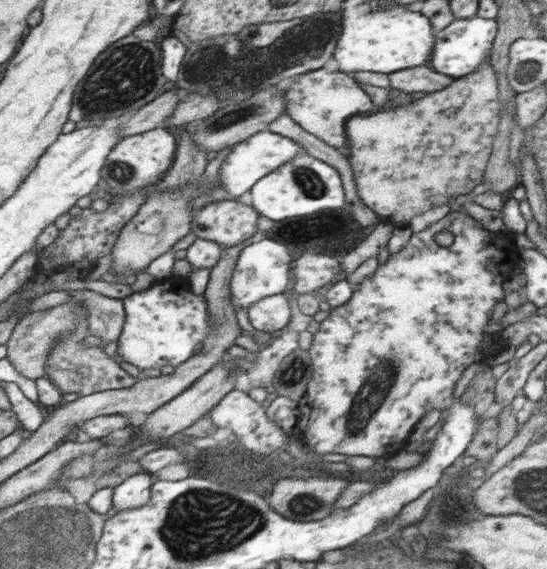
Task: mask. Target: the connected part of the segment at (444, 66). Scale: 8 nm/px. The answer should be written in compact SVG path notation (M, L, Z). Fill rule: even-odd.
M476 16L469 19L453 20L451 24L436 33L436 46L431 59L431 68L454 80L465 77L465 74L475 71L484 62L485 56L489 54L493 36L495 36L493 19Z

